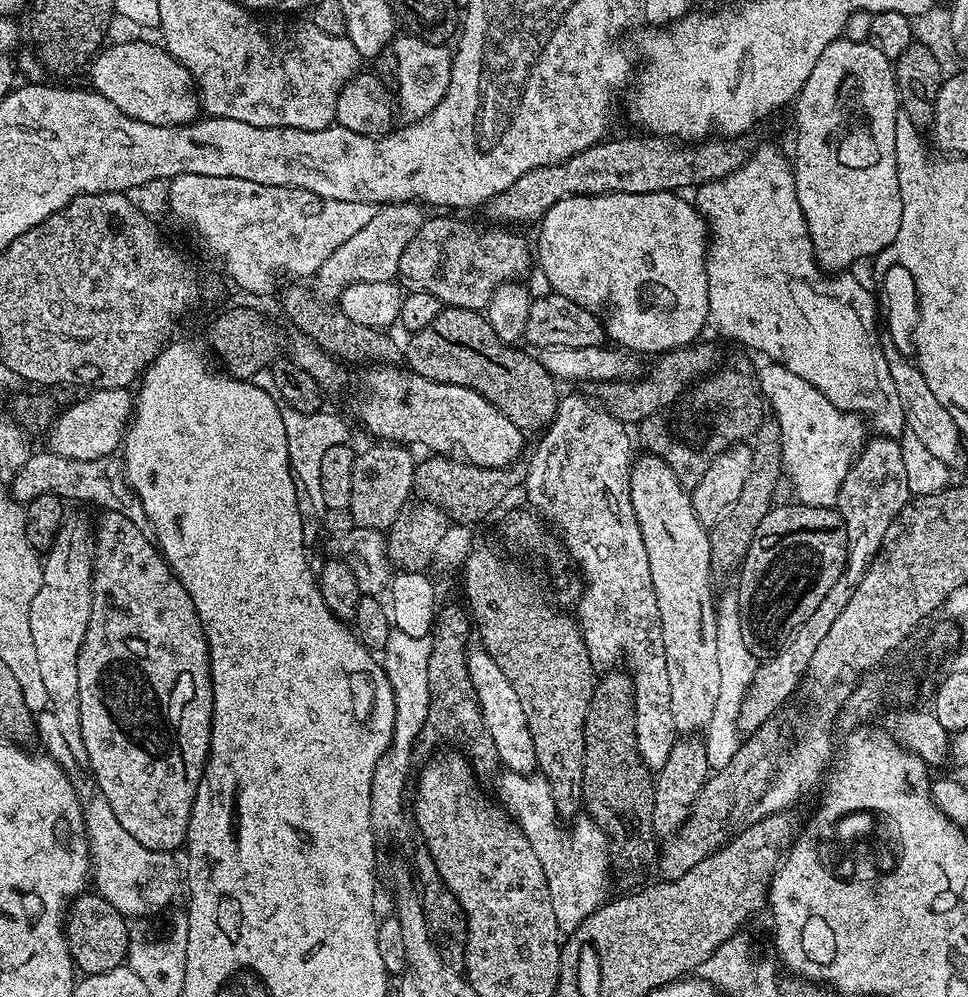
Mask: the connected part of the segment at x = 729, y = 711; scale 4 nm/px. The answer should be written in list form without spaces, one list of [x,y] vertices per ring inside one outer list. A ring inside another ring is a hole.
[[[728,594],[717,603],[716,609],[716,639],[718,648],[718,665],[720,673],[720,690],[714,704],[712,718],[707,724],[704,735],[704,745],[707,750],[707,764],[711,771],[722,769],[730,758],[740,748],[740,731],[737,726],[738,714],[744,704],[745,695],[748,693],[758,667],[758,660],[742,637],[740,607],[735,595]]]

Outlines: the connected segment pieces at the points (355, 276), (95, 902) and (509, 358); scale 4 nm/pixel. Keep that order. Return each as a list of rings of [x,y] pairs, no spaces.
[[[409,202],[406,204],[386,204],[377,207],[374,218],[353,234],[346,238],[326,262],[316,271],[314,283],[320,287],[319,295],[339,297],[341,290],[358,282],[386,282],[397,279],[398,262],[402,252],[406,248],[426,219],[425,209],[419,203]]]
[[[88,890],[67,905],[63,930],[72,963],[84,976],[93,976],[121,967],[128,955],[129,921],[102,895]]]
[[[441,307],[430,326],[422,326],[422,330],[411,333],[407,339],[402,356],[416,375],[439,384],[466,386],[482,394],[486,402],[506,414],[521,430],[543,430],[555,419],[562,399],[561,393],[556,393],[556,377],[541,366],[535,355],[527,356],[519,352],[519,347],[503,344],[483,311]]]

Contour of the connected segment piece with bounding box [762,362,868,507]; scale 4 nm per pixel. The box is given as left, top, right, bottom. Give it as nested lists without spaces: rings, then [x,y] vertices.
[[[774,362],[764,372],[762,382],[766,394],[774,400],[776,410],[780,412],[786,436],[786,463],[782,467],[792,480],[796,478],[792,492],[798,496],[808,492],[806,502],[809,505],[827,507],[839,495],[854,455],[865,443],[868,428],[863,417],[854,412],[838,410],[817,387],[811,386],[804,378],[789,373],[781,364]]]

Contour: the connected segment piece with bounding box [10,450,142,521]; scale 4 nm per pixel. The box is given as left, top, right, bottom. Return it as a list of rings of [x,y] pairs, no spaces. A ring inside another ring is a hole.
[[[41,450],[40,453],[29,455],[29,458],[21,468],[11,477],[11,499],[17,504],[27,506],[31,500],[38,498],[38,494],[54,494],[65,502],[71,500],[90,500],[97,504],[100,510],[120,512],[129,516],[134,521],[139,521],[142,509],[136,493],[128,487],[123,467],[115,464],[115,459],[87,460],[86,458],[62,458],[58,454]]]

